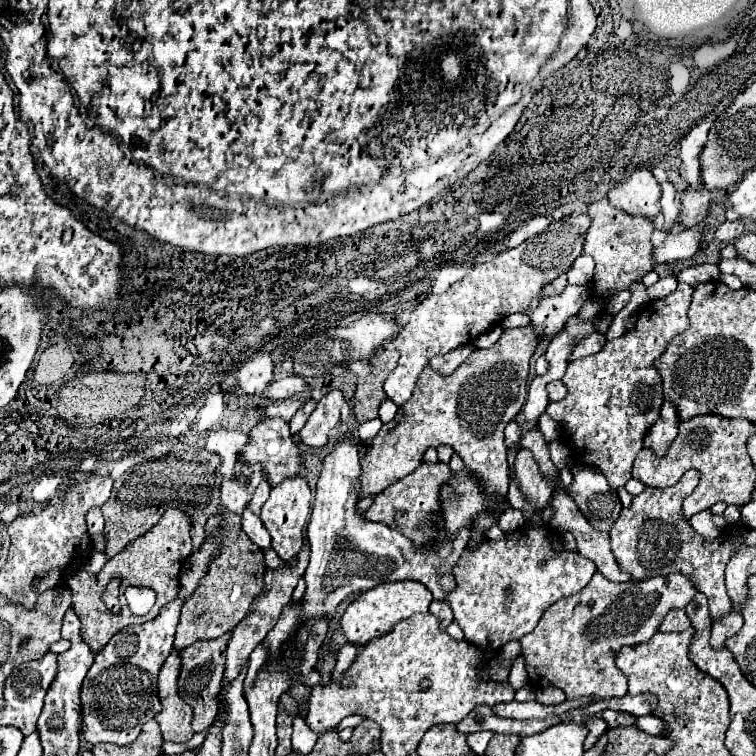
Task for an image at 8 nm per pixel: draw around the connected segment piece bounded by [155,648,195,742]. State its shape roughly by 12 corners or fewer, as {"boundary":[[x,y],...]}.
{"boundary":[[173,648],[157,682],[163,710],[155,720],[163,738],[185,742],[195,734],[191,706],[177,690],[179,656]]}

